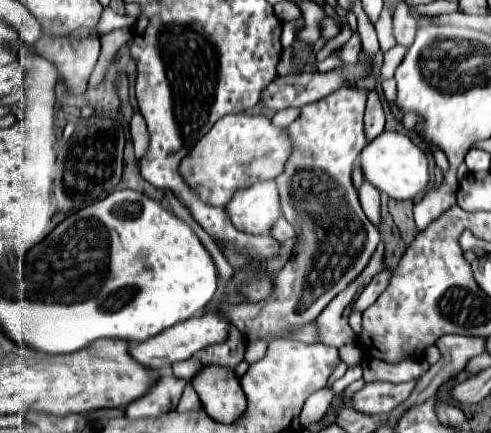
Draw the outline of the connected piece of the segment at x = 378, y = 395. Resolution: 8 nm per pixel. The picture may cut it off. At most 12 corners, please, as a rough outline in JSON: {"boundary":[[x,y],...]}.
{"boundary":[[366,382],[350,408],[366,416],[390,414],[414,382]]}

